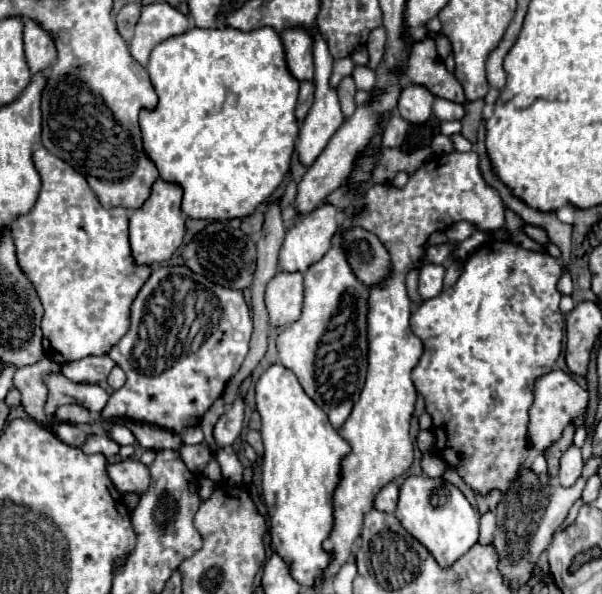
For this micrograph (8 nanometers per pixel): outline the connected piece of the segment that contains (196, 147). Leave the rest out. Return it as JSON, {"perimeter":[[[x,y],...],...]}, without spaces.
{"perimeter":[[[265,26],[253,32],[241,32],[233,28],[225,30],[203,30],[203,28],[191,28],[181,36],[167,38],[165,42],[157,44],[151,52],[151,60],[147,64],[147,72],[151,76],[153,88],[159,96],[159,102],[153,110],[143,108],[139,114],[139,126],[143,132],[143,148],[151,162],[157,166],[159,176],[165,182],[179,184],[183,188],[183,204],[181,210],[195,220],[231,220],[231,218],[245,218],[255,212],[259,204],[263,204],[275,188],[283,182],[285,174],[289,172],[291,156],[295,152],[295,140],[299,136],[299,122],[295,118],[295,104],[297,104],[297,94],[299,94],[299,82],[289,74],[287,64],[285,64],[285,52],[281,44],[281,36]]]}

